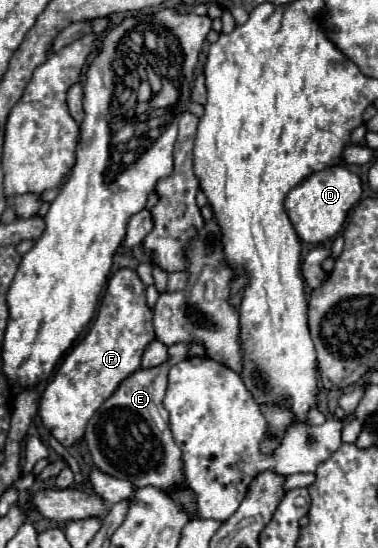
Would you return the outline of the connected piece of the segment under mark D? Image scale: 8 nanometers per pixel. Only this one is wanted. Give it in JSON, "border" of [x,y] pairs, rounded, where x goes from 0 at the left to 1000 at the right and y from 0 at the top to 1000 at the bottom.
{"border":[[[889,301],[820,319],[804,334],[778,341],[757,359],[757,389],[799,440],[847,447],[878,436],[905,418],[921,381],[931,381],[952,367],[952,359],[958,359],[958,338],[947,319],[905,301]]]}

